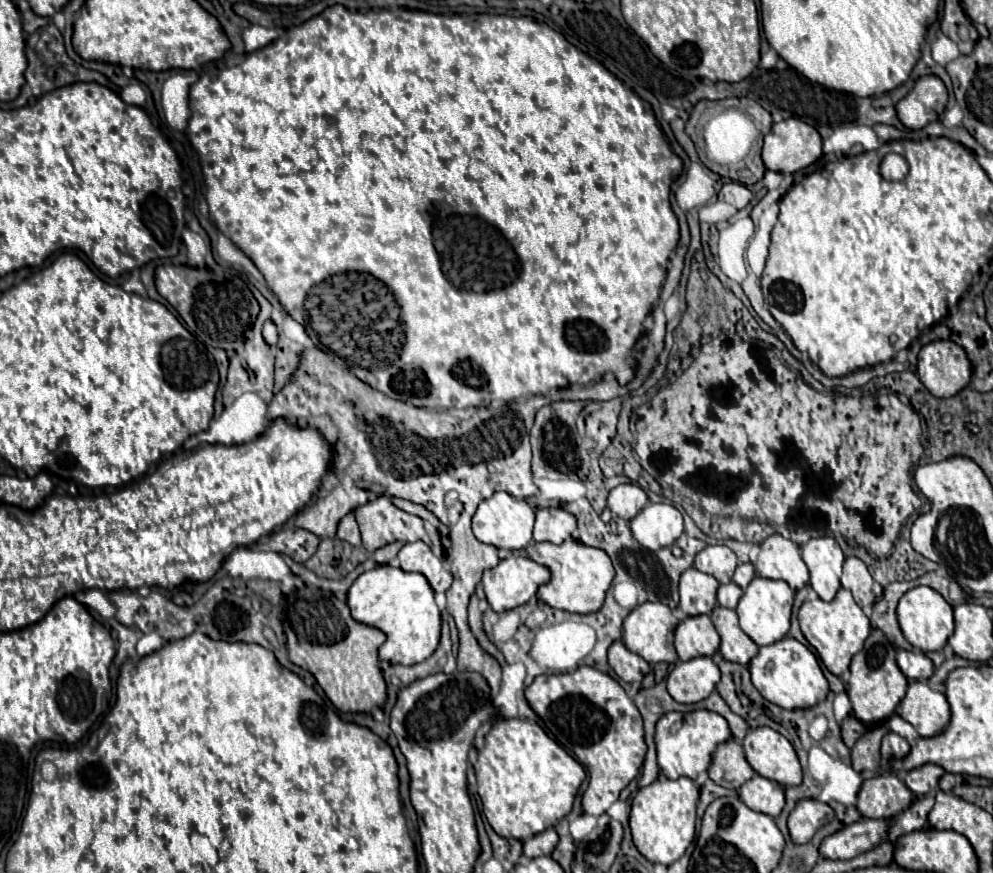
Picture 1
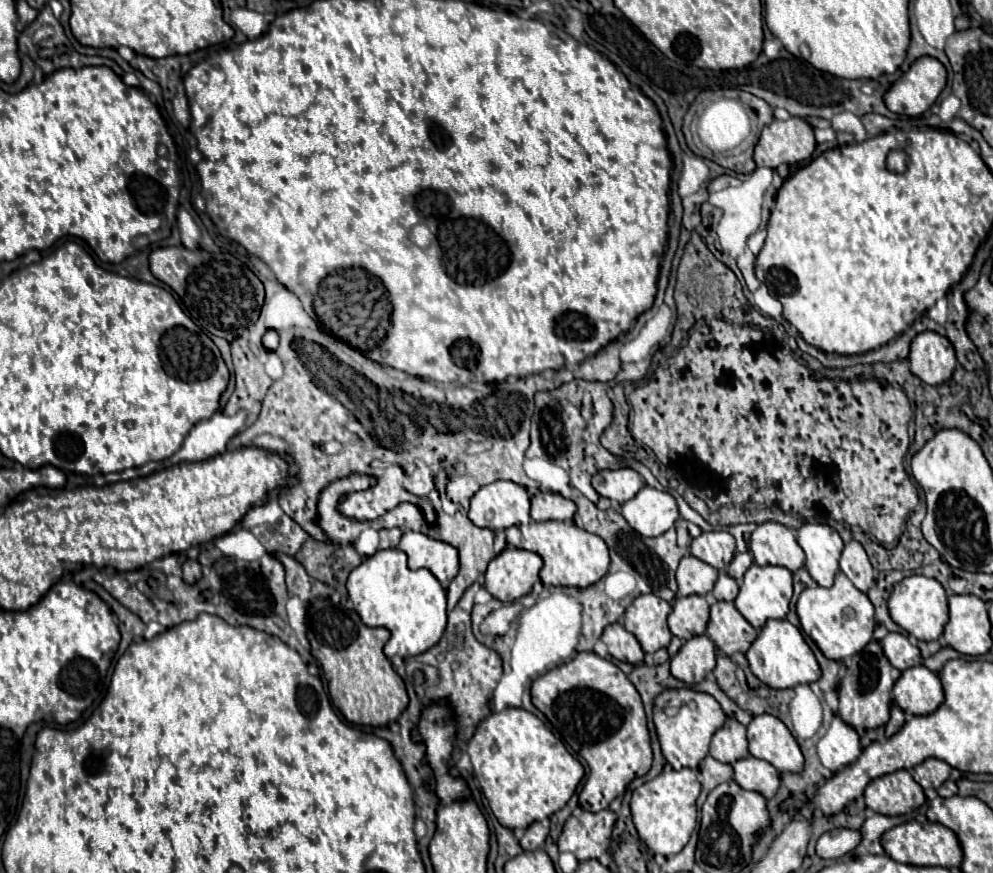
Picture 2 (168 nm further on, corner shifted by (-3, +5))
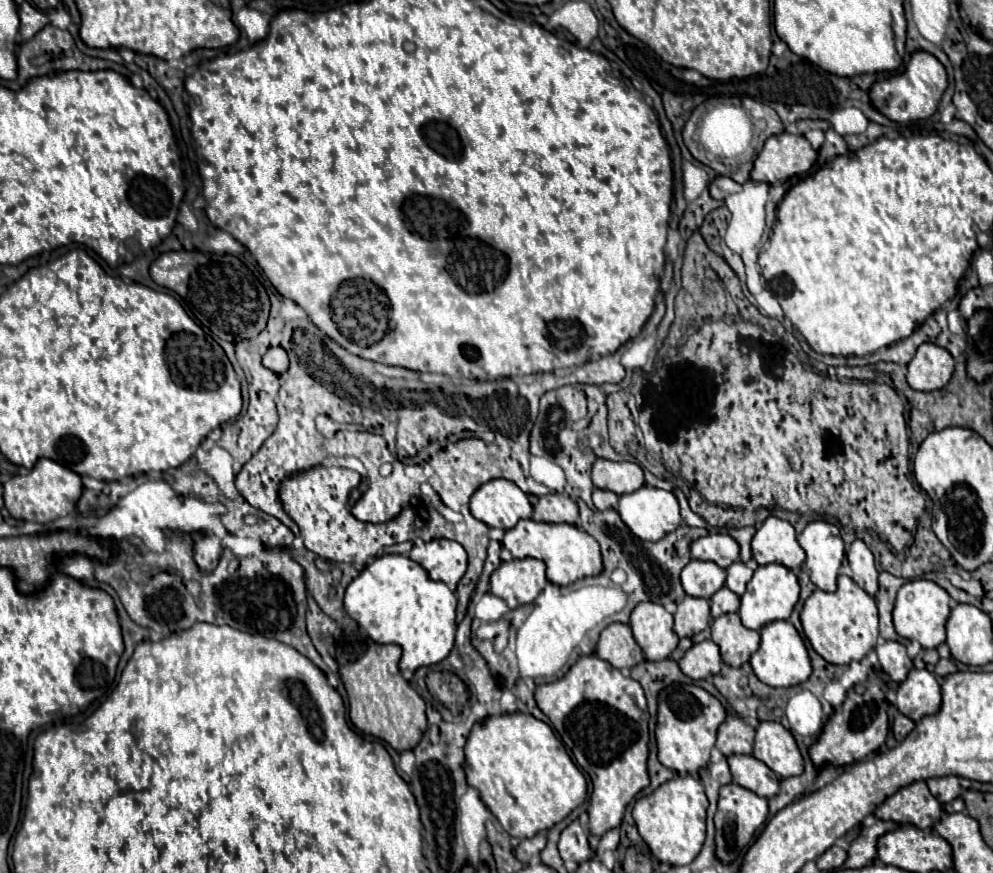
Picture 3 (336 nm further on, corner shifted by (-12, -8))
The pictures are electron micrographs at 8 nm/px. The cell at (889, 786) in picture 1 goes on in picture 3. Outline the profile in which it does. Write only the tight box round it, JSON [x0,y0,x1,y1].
[874,781,942,829]

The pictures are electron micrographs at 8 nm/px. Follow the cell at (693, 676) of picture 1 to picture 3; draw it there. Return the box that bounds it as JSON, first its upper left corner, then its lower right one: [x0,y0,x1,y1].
[678,639,722,679]

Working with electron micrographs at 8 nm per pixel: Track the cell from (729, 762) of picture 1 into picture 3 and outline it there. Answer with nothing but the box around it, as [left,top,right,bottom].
[716,713,754,755]

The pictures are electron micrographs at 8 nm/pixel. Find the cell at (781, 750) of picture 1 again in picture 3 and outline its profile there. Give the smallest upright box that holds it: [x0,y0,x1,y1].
[752,721,804,777]

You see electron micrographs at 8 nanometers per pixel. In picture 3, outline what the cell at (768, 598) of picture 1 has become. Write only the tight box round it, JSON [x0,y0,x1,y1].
[738,563,798,629]

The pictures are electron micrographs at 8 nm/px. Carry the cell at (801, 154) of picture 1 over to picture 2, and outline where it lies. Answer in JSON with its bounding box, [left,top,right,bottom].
[755,118,815,168]

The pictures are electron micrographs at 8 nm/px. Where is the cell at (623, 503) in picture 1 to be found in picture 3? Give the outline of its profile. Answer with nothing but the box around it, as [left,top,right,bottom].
[592,459,644,495]

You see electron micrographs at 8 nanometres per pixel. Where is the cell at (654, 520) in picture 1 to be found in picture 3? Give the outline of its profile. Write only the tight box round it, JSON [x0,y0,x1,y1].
[616,485,680,541]

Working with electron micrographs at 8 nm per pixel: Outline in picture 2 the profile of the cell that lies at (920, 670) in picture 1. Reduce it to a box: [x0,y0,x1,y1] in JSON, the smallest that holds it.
[883,632,923,670]

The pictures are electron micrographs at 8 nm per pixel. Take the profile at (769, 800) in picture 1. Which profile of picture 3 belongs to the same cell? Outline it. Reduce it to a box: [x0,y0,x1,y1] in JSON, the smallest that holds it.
[728,755,780,799]

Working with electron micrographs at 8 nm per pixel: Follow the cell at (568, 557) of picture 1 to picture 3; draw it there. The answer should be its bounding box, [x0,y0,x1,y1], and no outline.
[502,519,602,587]

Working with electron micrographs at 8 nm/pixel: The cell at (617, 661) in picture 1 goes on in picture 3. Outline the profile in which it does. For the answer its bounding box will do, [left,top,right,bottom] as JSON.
[596,623,644,669]

